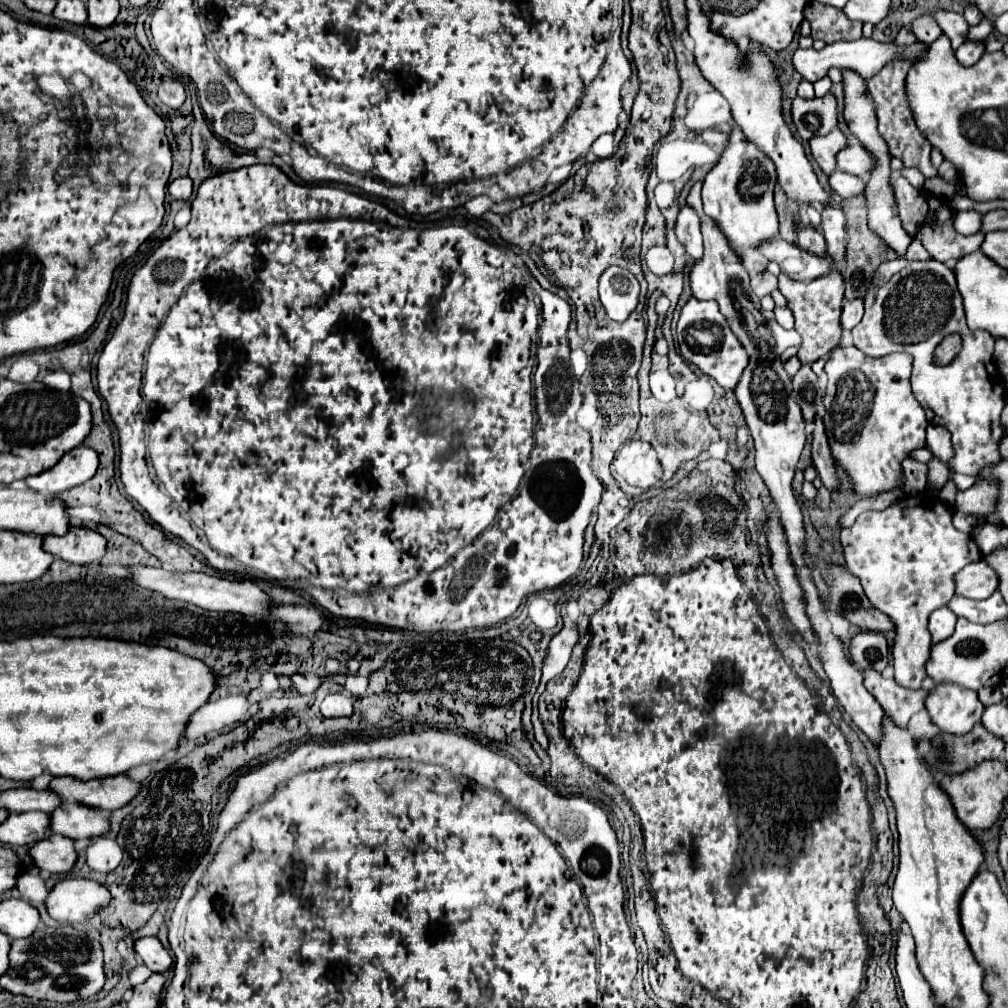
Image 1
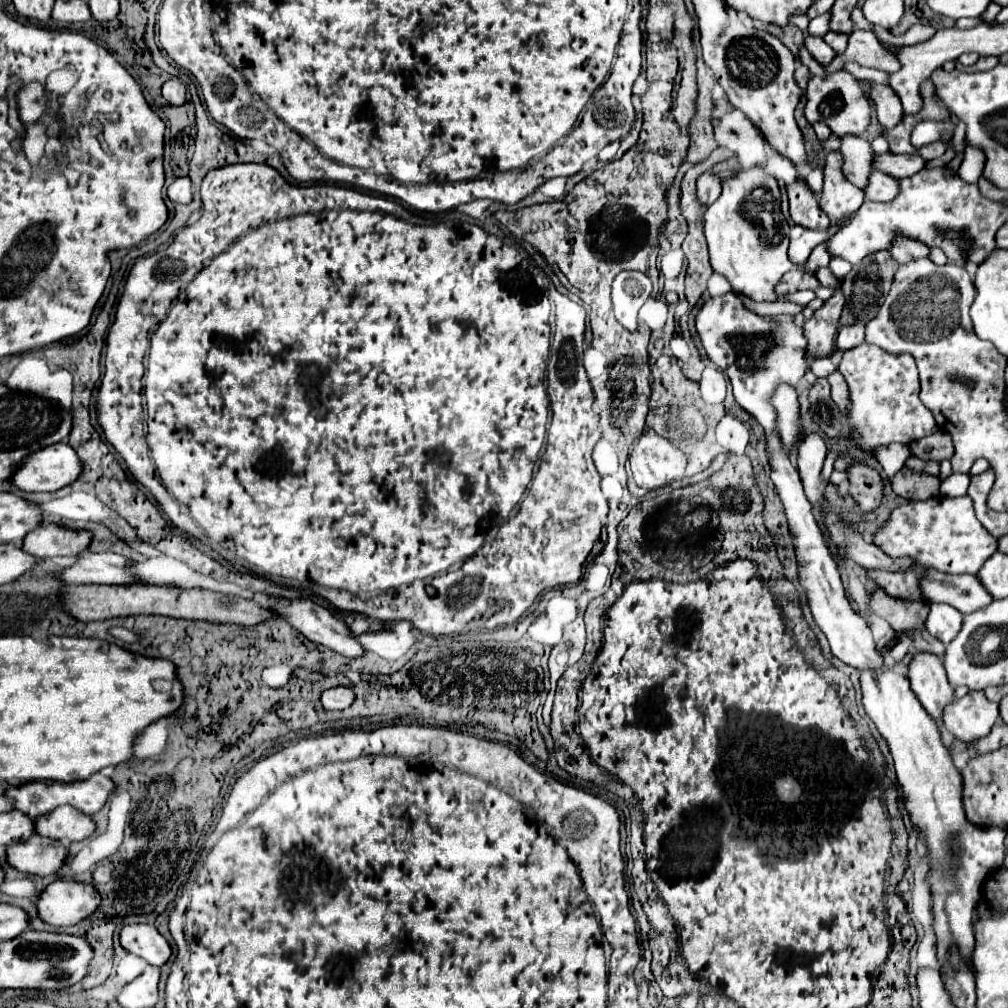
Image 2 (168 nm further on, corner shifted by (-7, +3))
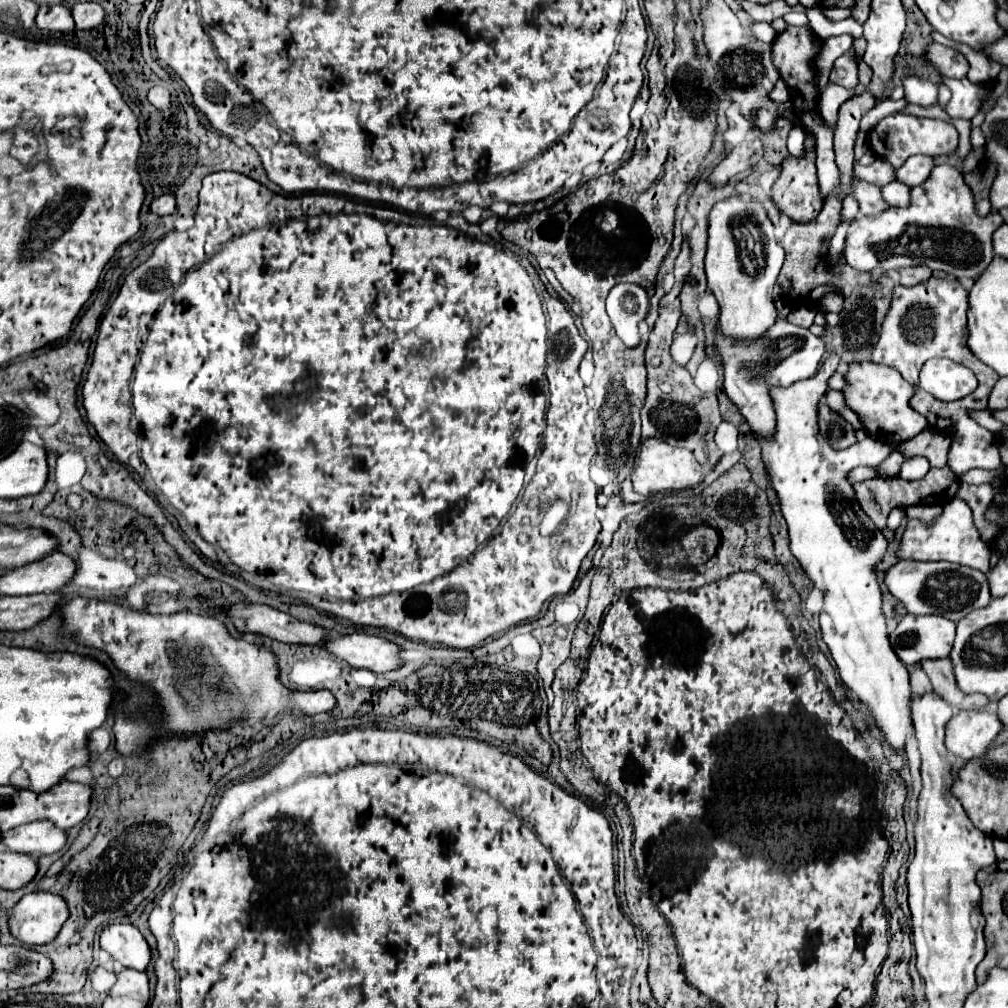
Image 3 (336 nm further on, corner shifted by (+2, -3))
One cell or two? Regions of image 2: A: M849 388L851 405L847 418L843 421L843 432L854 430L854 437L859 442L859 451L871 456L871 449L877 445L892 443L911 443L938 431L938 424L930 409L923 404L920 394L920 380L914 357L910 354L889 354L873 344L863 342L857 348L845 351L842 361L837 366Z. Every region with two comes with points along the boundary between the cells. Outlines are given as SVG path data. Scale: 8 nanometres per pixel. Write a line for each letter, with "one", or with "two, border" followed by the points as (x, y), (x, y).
A: one

